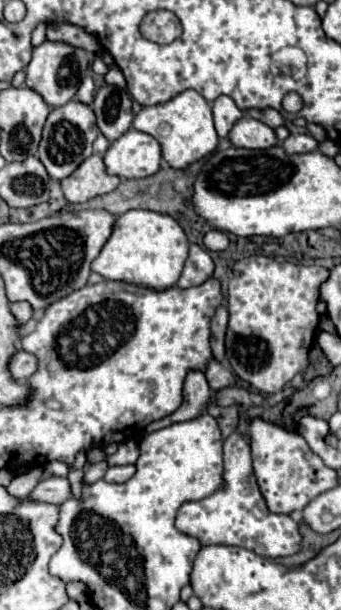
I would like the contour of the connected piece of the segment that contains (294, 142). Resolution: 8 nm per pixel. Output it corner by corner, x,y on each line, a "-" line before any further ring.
289,135
281,145
287,153
309,153
317,149
317,141
311,135

